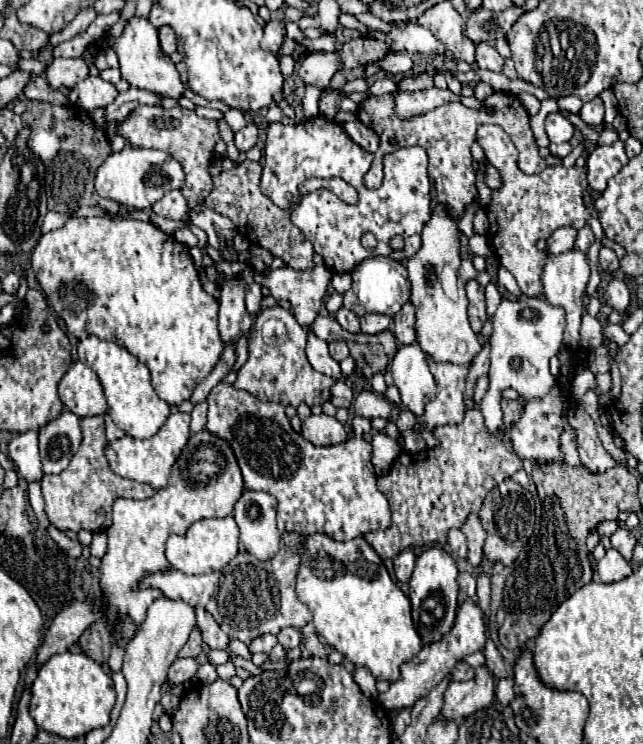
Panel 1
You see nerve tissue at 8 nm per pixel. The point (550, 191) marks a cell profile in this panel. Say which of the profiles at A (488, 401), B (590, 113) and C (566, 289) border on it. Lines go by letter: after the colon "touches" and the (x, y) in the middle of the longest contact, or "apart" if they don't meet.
A: touches (532, 296)
B: apart
C: touches (541, 274)

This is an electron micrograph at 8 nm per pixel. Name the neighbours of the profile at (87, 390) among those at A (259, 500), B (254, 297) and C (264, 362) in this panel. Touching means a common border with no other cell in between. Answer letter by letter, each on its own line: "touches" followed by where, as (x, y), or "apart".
A: apart
B: apart
C: apart

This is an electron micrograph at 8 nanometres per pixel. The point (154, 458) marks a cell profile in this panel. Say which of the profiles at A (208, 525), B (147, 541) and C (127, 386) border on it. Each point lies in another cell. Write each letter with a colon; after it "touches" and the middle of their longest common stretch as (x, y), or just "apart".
A: apart
B: touches (183, 448)
C: touches (152, 435)

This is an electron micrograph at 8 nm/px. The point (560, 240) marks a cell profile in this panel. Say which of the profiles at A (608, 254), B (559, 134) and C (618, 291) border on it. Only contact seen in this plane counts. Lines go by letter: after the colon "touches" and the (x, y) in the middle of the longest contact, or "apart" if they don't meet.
A: apart
B: apart
C: apart

